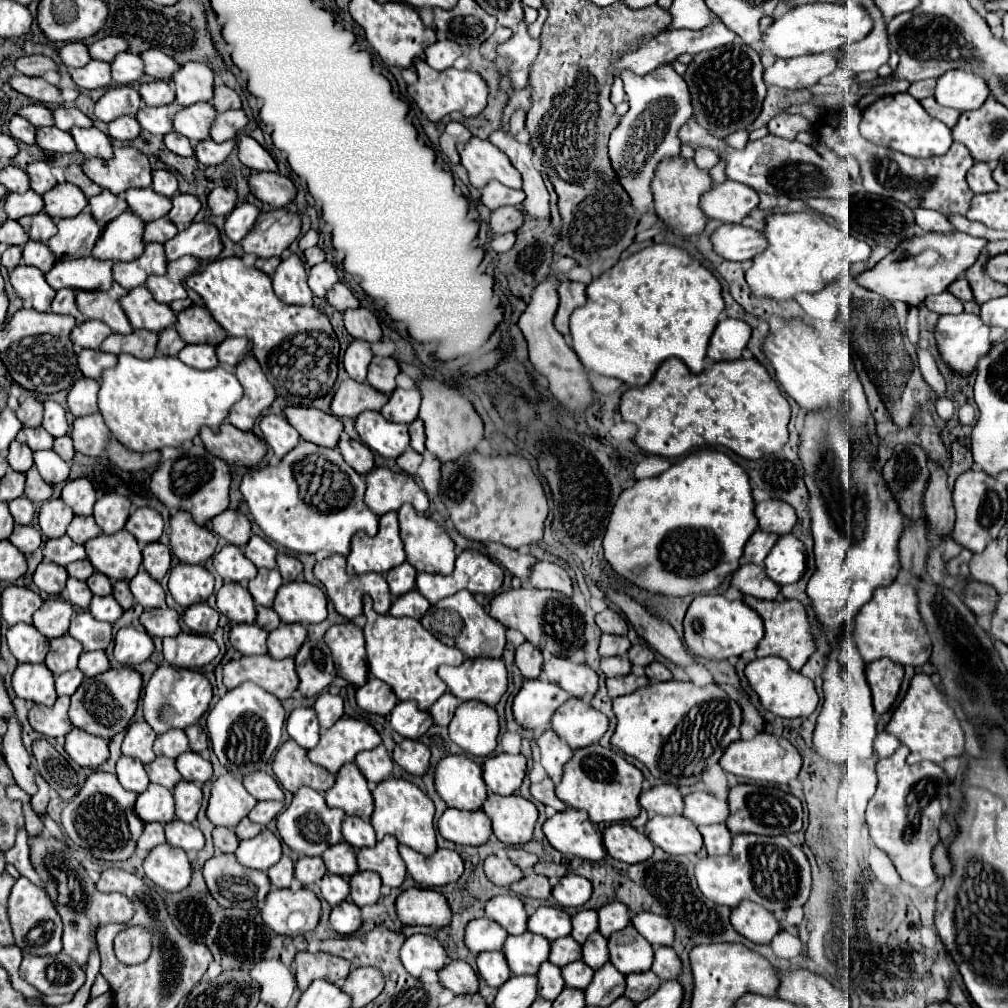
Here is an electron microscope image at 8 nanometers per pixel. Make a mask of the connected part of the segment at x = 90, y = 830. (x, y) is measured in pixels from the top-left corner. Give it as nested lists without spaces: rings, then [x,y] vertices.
[[[93,771],[87,777],[83,789],[63,809],[61,813],[63,829],[73,839],[75,845],[89,849],[97,859],[105,859],[105,861],[129,859],[135,853],[137,839],[145,827],[145,823],[133,811],[135,799],[137,793],[125,791],[117,775],[105,771]]]

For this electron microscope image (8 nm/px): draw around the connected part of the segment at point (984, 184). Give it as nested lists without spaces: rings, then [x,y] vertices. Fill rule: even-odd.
[[[977,161],[969,171],[967,171],[967,183],[973,193],[991,193],[997,191],[999,185],[995,185],[991,177],[991,169],[987,163]]]

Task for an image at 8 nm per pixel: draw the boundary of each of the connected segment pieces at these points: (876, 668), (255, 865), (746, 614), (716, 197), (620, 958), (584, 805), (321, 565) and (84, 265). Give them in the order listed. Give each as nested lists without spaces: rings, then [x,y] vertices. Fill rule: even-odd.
[[[879,659],[867,665],[867,683],[873,695],[873,707],[877,713],[887,713],[893,705],[903,681],[903,667],[895,661]]]
[[[263,829],[257,837],[241,841],[235,851],[235,857],[245,867],[267,871],[281,859],[281,841],[279,837],[275,837],[273,831]]]
[[[697,595],[685,615],[685,643],[693,655],[705,659],[739,657],[763,639],[763,621],[745,601],[729,601],[723,595]]]
[[[727,179],[721,185],[713,185],[701,197],[701,209],[709,219],[721,223],[741,223],[759,205],[759,193],[747,185]]]
[[[633,925],[609,937],[609,953],[611,953],[611,963],[623,975],[643,973],[651,969],[653,947],[647,941],[643,941],[639,933],[635,933]]]
[[[593,743],[589,747],[577,749],[569,759],[567,767],[563,767],[563,779],[557,787],[557,797],[569,807],[583,809],[589,815],[591,823],[617,823],[625,819],[633,819],[641,813],[639,793],[641,793],[643,773],[627,763],[619,753]]]
[[[343,555],[327,557],[327,559],[323,559],[323,561],[319,561],[315,565],[315,577],[325,585],[327,597],[333,601],[337,613],[343,615],[343,617],[347,617],[347,619],[355,619],[357,615],[361,615],[361,599],[363,599],[363,595],[369,593],[371,599],[373,599],[375,611],[381,613],[381,615],[385,615],[389,611],[389,607],[391,607],[391,593],[389,593],[389,587],[387,587],[387,581],[383,579],[383,575],[379,575],[379,573],[347,575],[345,565],[347,565],[347,559]]]
[[[95,257],[57,261],[55,267],[49,273],[45,273],[45,279],[55,291],[59,291],[63,287],[67,287],[67,289],[87,289],[87,291],[91,291],[91,289],[109,289],[113,285],[111,267],[113,267],[113,261],[103,261],[103,259],[95,259]]]

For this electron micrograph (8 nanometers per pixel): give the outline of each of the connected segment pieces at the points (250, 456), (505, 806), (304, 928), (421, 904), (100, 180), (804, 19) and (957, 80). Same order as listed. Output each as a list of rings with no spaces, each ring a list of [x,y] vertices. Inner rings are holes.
[[[223,423],[219,431],[211,431],[209,427],[201,429],[203,445],[215,457],[227,461],[227,465],[239,467],[257,467],[267,453],[265,441],[255,437],[253,433],[243,433],[235,429],[231,423]]]
[[[491,793],[483,803],[483,811],[493,821],[495,837],[505,845],[527,843],[539,817],[537,807],[519,795],[501,797]]]
[[[309,889],[269,891],[261,909],[263,921],[279,935],[303,935],[319,923],[321,903]]]
[[[407,889],[397,897],[397,915],[403,925],[445,927],[451,921],[451,907],[435,889]]]
[[[115,147],[115,157],[109,161],[87,159],[83,171],[93,183],[115,195],[131,187],[151,187],[149,159],[133,147]]]
[[[811,3],[789,9],[783,17],[775,19],[761,37],[761,55],[791,59],[809,53],[833,53],[839,47],[863,39],[873,27],[869,13],[861,5],[841,3]]]
[[[961,69],[943,73],[935,85],[935,101],[961,113],[969,109],[979,109],[987,97],[989,89],[985,79]]]

